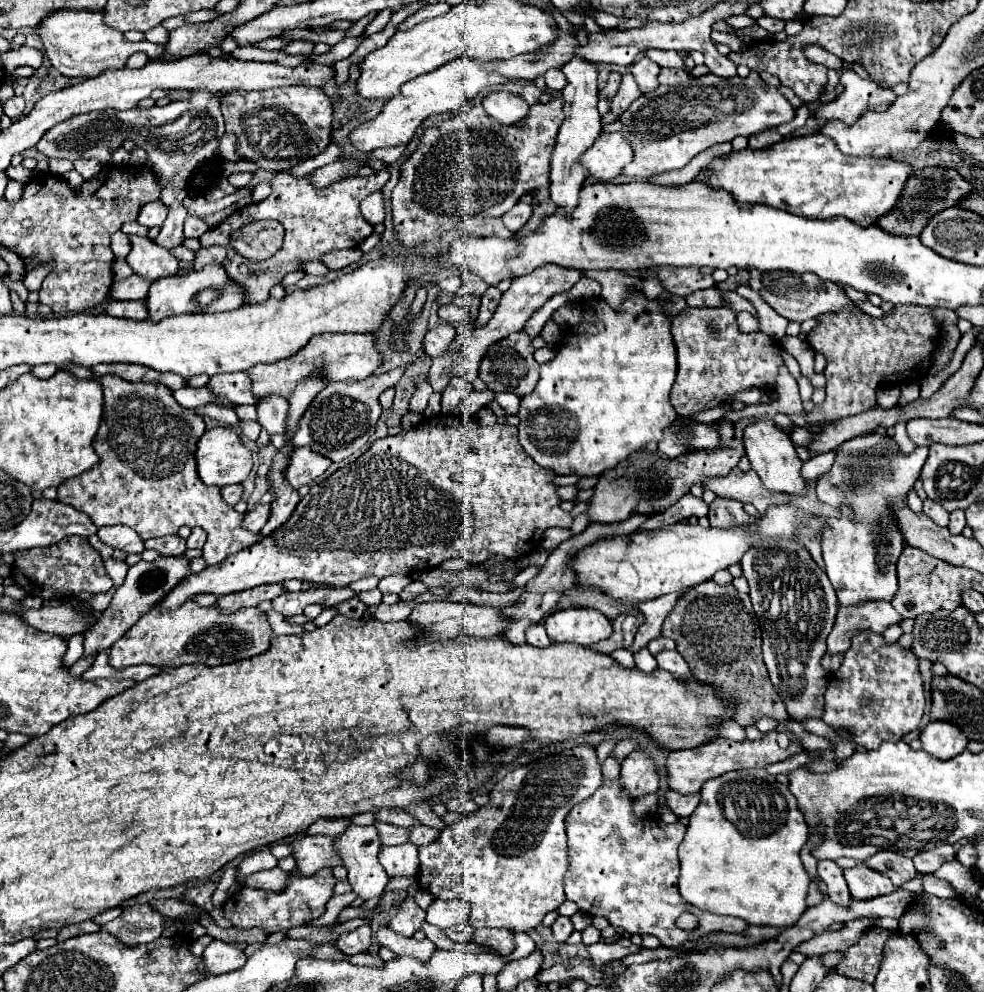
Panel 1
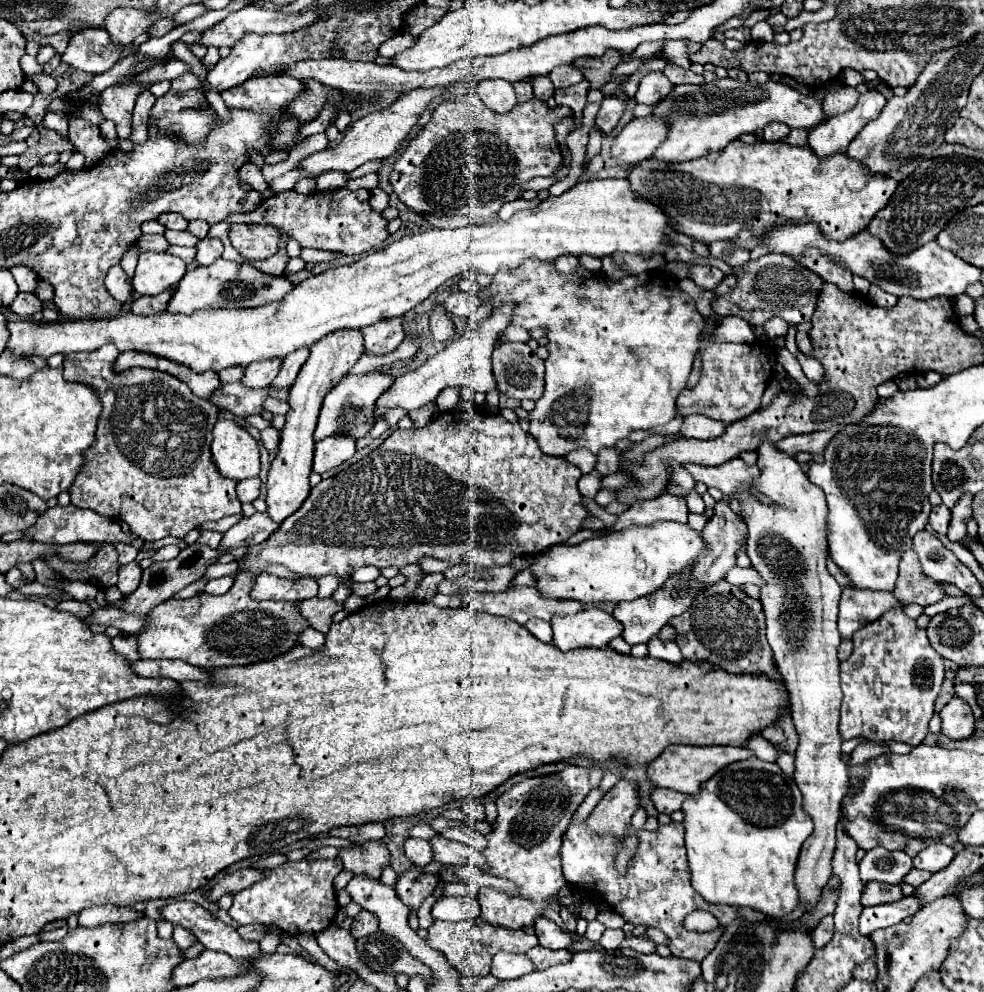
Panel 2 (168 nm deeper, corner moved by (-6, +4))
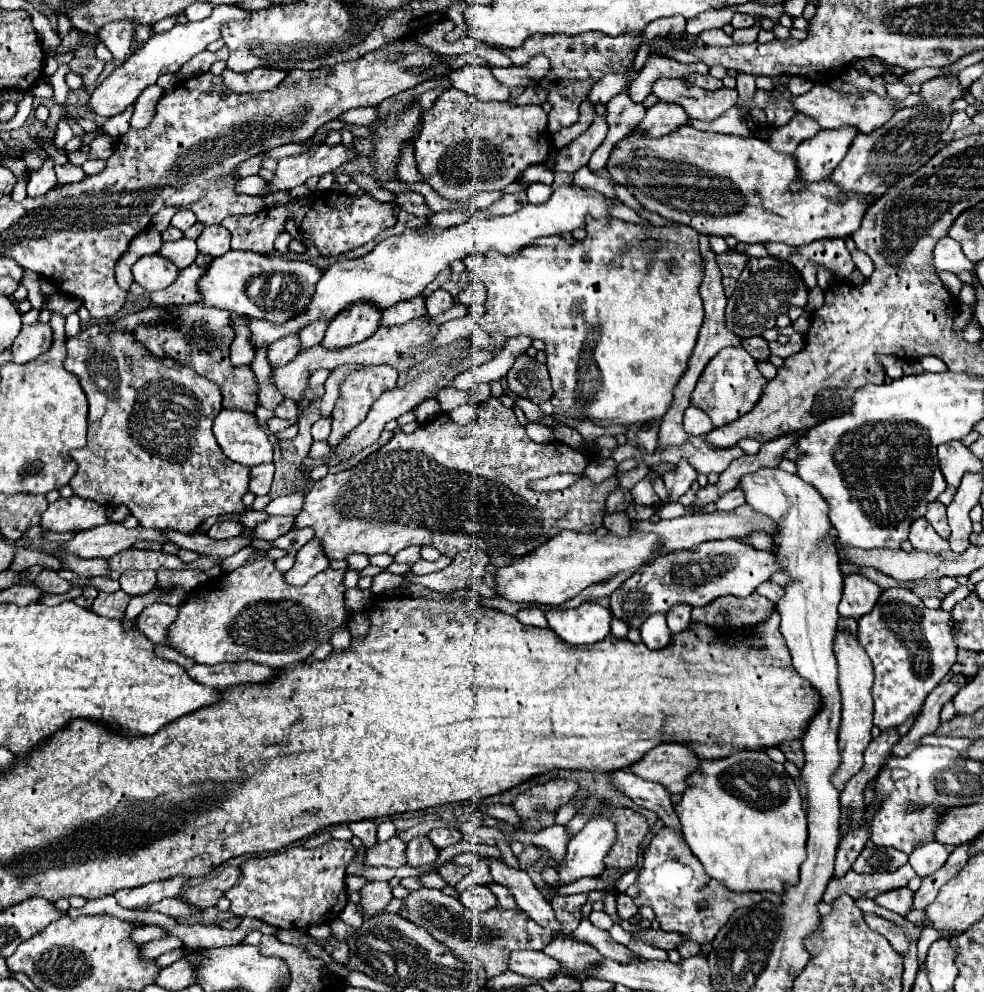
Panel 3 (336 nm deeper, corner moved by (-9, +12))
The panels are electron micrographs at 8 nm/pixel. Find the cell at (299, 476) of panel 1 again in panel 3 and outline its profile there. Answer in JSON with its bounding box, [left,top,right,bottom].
[327,366,397,448]

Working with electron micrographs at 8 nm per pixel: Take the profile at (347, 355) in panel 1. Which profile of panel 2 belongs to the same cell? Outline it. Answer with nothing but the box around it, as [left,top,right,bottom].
[362,318,406,354]

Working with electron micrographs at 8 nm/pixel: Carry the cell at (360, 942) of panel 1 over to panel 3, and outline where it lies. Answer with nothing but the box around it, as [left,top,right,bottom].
[359,882,393,918]

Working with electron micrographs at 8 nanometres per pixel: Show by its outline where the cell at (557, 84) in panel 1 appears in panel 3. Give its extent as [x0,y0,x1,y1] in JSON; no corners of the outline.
[699,30,733,46]

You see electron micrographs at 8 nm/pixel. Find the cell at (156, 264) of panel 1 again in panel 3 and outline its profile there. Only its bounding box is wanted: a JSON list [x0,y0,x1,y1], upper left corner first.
[133,254,179,292]

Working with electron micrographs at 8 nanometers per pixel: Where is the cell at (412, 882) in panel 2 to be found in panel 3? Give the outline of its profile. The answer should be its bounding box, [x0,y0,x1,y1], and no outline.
[405,836,439,874]

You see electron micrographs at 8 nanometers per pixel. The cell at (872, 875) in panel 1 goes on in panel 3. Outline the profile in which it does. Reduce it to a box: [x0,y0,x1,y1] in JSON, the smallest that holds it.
[875,888,913,916]

